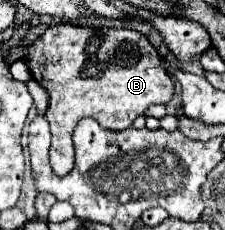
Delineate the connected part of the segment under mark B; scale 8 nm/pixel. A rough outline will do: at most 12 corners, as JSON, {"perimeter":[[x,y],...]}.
{"perimeter":[[50,25],[22,45],[50,95],[50,163],[74,167],[72,131],[128,129],[174,95],[134,29]]}

